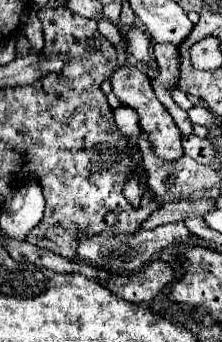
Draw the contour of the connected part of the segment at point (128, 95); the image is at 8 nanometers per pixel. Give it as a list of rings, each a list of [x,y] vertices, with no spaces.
[[[120,66],[110,76],[110,82],[112,82],[112,92],[120,98],[120,102],[124,106],[132,106],[138,112],[140,128],[150,134],[150,142],[154,144],[154,152],[164,160],[180,158],[184,154],[182,152],[182,132],[178,130],[178,126],[174,126],[174,120],[170,118],[168,110],[162,106],[162,102],[158,102],[154,90],[152,90],[150,78],[144,72],[140,72],[136,66]]]

